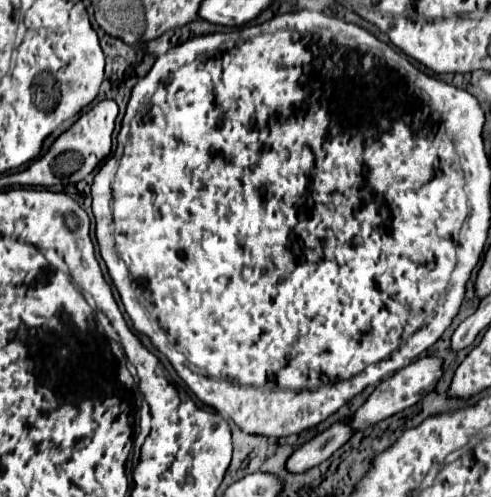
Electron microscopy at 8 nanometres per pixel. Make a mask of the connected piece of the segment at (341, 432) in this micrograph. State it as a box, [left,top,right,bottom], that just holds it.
[285,419,353,473]

